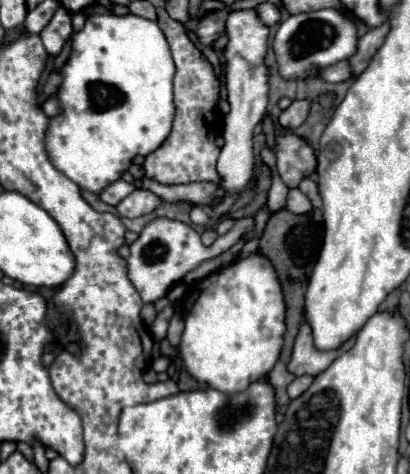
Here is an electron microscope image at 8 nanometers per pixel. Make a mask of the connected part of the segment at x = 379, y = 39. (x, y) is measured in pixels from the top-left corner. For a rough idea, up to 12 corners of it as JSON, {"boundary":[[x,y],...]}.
{"boundary":[[390,22],[368,30],[350,60],[354,76],[384,44]]}

